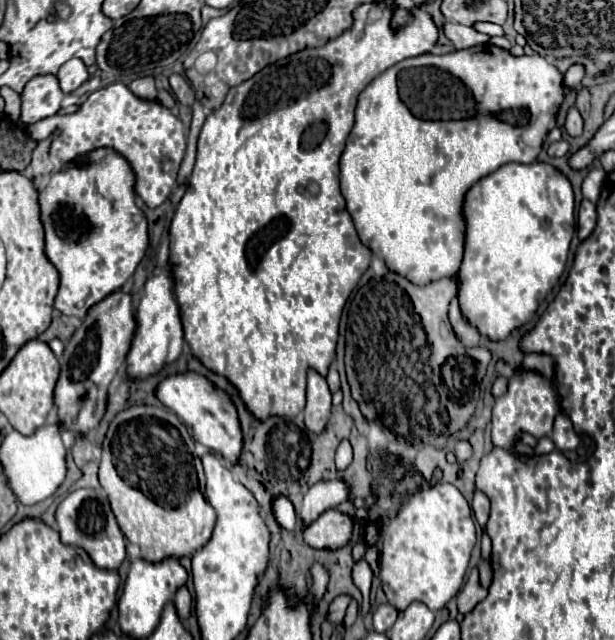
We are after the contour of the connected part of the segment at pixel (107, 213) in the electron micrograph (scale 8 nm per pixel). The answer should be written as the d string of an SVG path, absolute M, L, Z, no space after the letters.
M109 147L93 149L77 157L75 161L77 165L51 175L47 187L39 189L39 213L45 229L45 255L55 265L61 277L55 307L63 315L75 315L83 319L93 305L119 291L127 283L147 251L149 237L145 213L135 205L135 173L129 161Z

